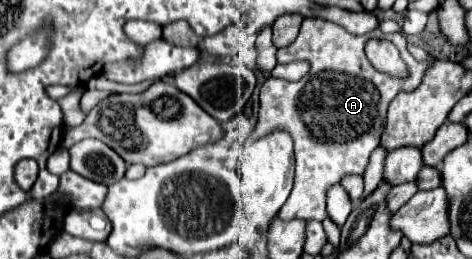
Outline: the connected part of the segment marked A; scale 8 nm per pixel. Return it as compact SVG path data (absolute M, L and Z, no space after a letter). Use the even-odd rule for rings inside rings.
M305 18L299 30L299 36L293 44L277 50L279 62L293 60L309 60L311 70L299 82L273 80L267 78L261 86L261 106L259 120L249 140L267 136L275 128L287 128L295 142L295 186L291 196L277 212L281 220L323 220L327 218L325 210L325 192L329 186L337 184L345 174L363 174L371 152L379 146L379 138L385 128L385 116L389 102L401 90L415 90L425 72L433 66L435 56L429 54L427 60L415 60L405 48L403 34L383 34L379 28L355 36L345 32L345 28L321 20L321 18ZM369 38L385 38L391 40L403 60L409 64L411 76L401 82L391 78L389 74L377 72L365 56L365 42Z

